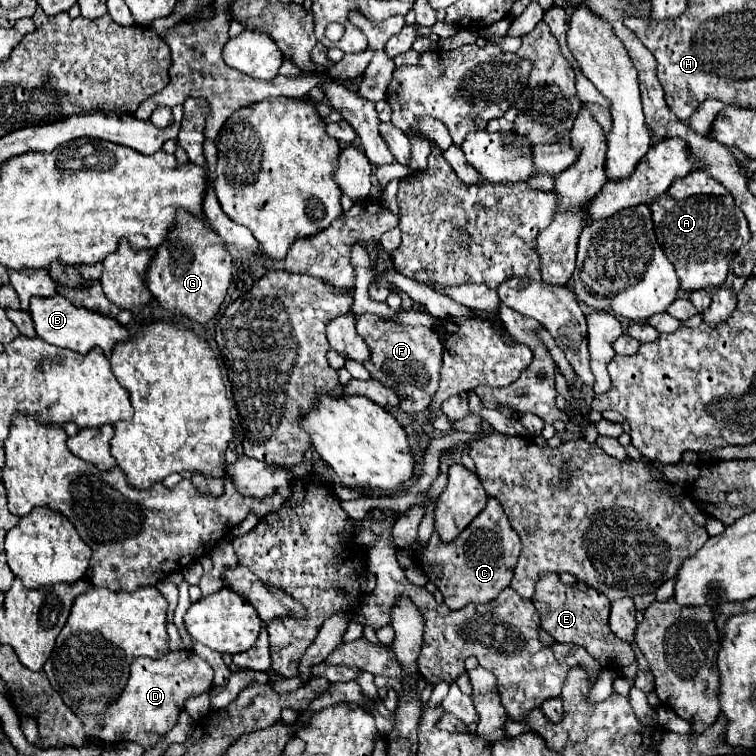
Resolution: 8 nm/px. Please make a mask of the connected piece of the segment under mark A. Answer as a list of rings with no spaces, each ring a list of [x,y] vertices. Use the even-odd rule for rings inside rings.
[[[664,193],[652,205],[654,231],[666,257],[676,267],[682,289],[698,291],[718,287],[726,281],[730,261],[750,241],[750,229],[744,213],[736,207],[732,195],[694,195],[688,199],[674,199]]]

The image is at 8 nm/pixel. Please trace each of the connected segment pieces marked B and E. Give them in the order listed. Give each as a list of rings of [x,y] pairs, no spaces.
[[[54,295],[50,299],[44,299],[44,297],[30,299],[30,313],[32,313],[34,325],[36,325],[36,333],[44,341],[48,341],[56,347],[66,347],[66,349],[78,351],[78,353],[88,353],[90,349],[100,347],[102,353],[106,357],[110,357],[110,351],[114,351],[114,347],[118,343],[130,339],[128,327],[122,327],[122,323],[118,323],[116,319],[98,315],[96,311],[84,309],[84,307],[76,307],[60,295]]]
[[[548,573],[538,581],[532,603],[540,613],[542,629],[548,631],[556,641],[582,645],[606,669],[620,669],[634,663],[636,655],[632,647],[622,643],[622,639],[618,639],[608,627],[610,601],[600,591],[594,591],[594,587],[586,583],[564,585],[556,573]]]

